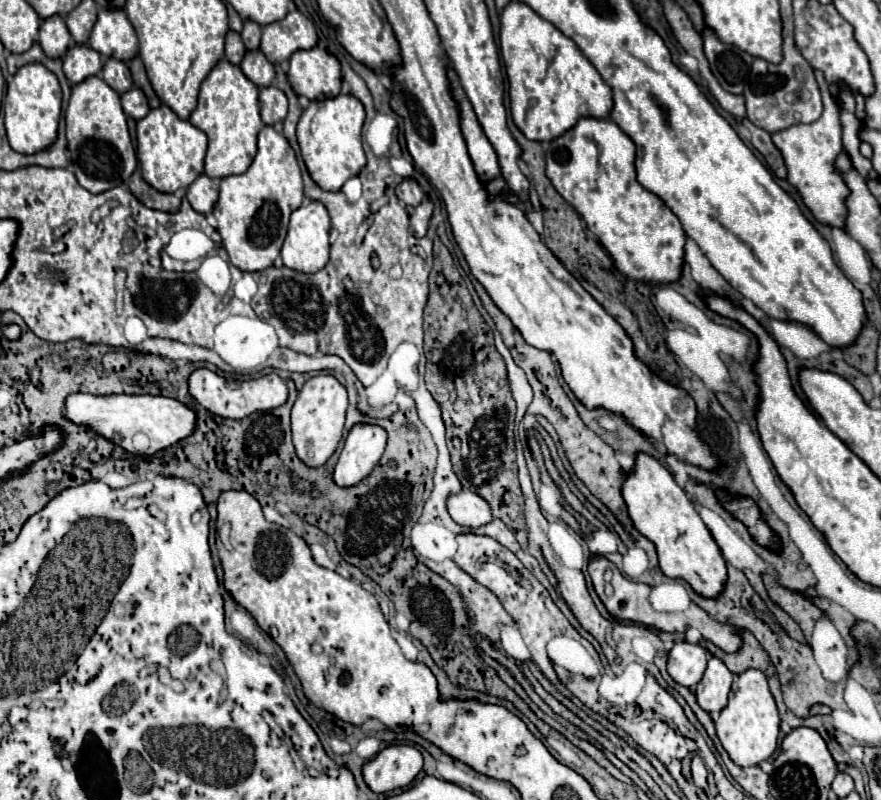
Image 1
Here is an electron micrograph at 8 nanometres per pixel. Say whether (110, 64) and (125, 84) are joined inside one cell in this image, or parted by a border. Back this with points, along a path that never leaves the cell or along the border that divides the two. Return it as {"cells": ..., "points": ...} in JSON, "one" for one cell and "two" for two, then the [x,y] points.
{"cells":"one","points":[[119,68]]}

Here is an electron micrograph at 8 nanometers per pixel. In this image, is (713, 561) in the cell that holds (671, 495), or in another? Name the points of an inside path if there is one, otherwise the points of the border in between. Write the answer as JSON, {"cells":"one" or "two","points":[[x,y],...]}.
{"cells":"one","points":[[688,524]]}

